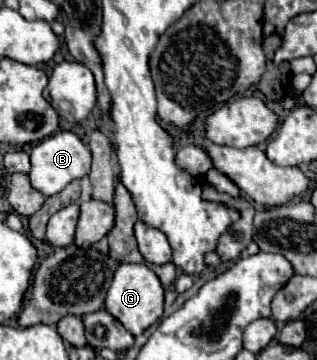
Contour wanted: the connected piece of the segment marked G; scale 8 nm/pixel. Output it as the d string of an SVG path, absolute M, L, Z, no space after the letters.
M119 264L107 292L105 310L111 312L133 336L143 334L163 314L163 286L155 272L145 264Z

